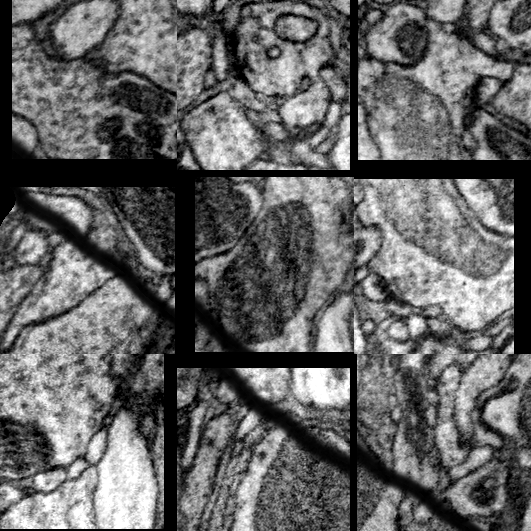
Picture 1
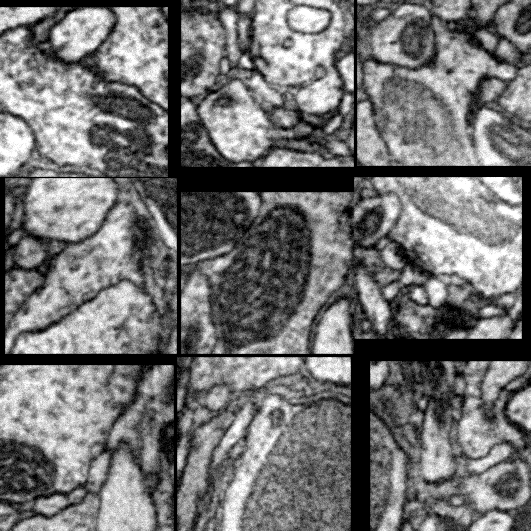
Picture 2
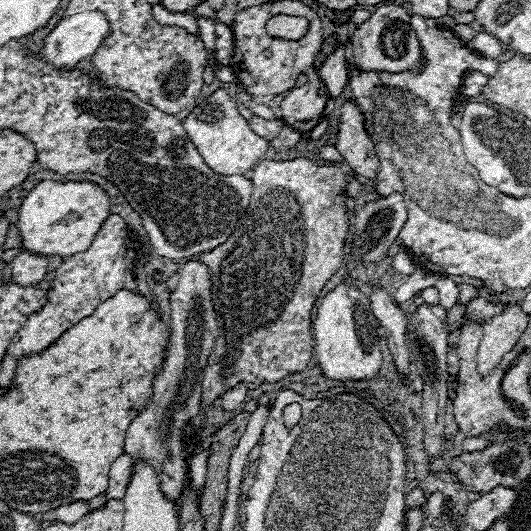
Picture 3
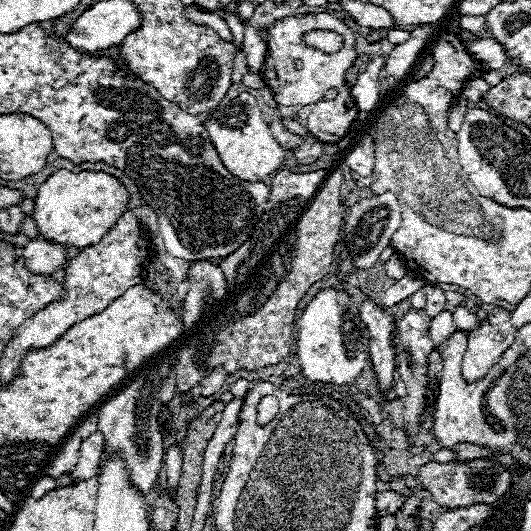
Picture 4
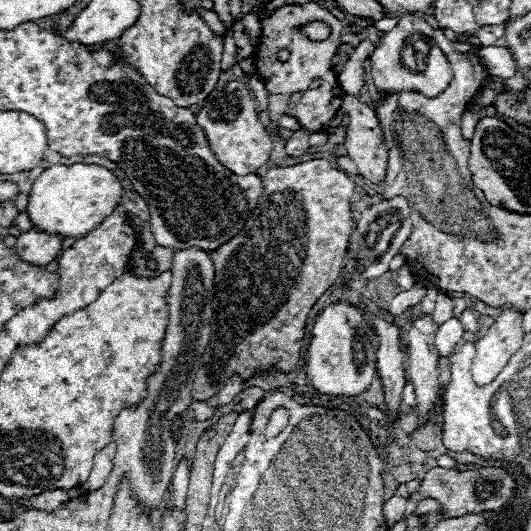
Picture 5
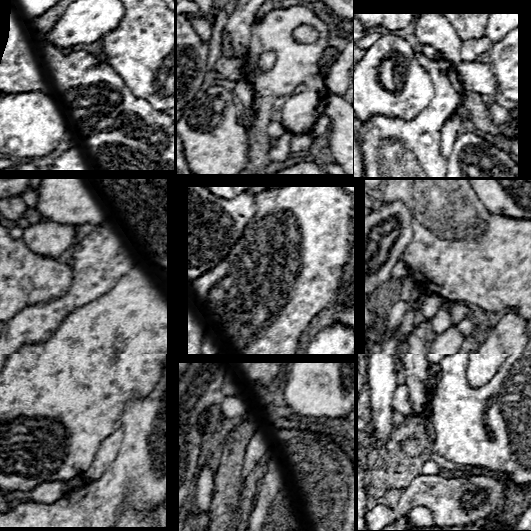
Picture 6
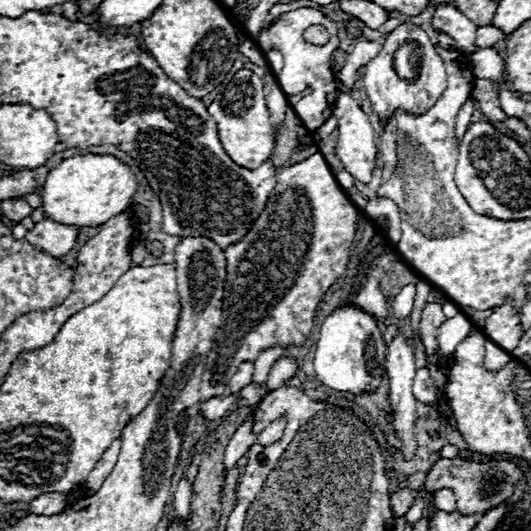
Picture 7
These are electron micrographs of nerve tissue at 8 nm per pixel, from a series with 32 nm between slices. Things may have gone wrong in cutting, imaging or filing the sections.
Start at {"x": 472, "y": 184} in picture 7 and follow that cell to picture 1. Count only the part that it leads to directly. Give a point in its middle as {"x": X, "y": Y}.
{"x": 496, "y": 189}

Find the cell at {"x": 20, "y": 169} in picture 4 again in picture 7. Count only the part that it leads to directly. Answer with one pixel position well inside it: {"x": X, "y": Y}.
{"x": 24, "y": 138}

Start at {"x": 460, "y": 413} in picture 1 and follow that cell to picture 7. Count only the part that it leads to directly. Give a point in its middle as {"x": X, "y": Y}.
{"x": 502, "y": 332}

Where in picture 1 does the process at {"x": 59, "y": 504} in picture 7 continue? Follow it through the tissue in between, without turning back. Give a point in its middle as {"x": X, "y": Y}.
{"x": 46, "y": 482}

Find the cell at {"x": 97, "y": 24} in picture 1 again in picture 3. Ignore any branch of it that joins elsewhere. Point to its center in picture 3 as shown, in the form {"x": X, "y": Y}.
{"x": 77, "y": 38}

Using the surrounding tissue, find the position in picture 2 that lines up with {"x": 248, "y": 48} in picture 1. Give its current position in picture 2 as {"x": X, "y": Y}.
{"x": 260, "y": 39}

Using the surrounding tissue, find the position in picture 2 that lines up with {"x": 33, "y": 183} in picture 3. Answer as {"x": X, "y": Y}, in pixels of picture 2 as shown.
{"x": 31, "y": 170}

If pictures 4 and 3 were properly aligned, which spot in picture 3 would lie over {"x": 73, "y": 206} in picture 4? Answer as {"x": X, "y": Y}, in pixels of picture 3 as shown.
{"x": 59, "y": 216}

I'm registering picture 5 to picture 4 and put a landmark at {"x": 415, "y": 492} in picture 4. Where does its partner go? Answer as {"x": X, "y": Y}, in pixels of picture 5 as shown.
{"x": 423, "y": 498}

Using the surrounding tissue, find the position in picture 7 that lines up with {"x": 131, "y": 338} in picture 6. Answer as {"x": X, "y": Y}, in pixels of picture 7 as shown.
{"x": 124, "y": 344}

